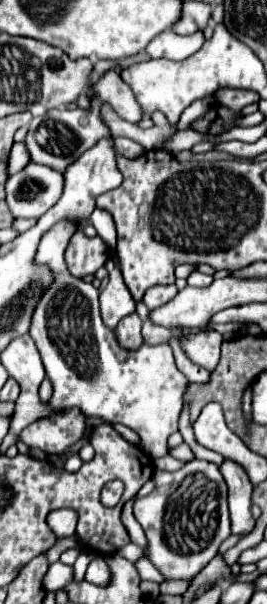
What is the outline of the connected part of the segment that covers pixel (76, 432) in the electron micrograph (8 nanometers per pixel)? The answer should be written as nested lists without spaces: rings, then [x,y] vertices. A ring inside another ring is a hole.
[[[70,409],[54,417],[46,417],[22,429],[20,439],[28,447],[40,447],[48,455],[60,455],[86,433],[84,413],[80,409]]]

